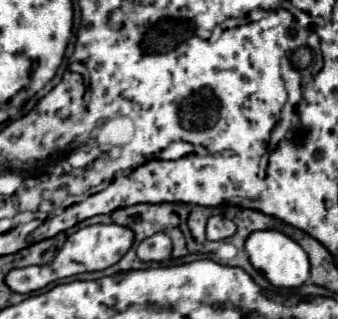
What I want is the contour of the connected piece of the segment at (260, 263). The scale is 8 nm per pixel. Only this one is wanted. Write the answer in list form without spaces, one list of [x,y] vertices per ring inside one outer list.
[[[256,230],[252,232],[246,242],[244,248],[250,256],[252,266],[262,272],[270,284],[280,286],[280,288],[298,288],[302,286],[308,276],[310,276],[310,264],[308,264],[308,254],[286,234],[278,232],[278,230]]]

